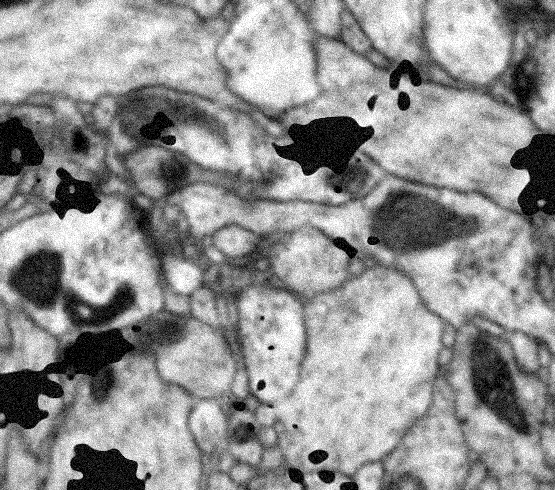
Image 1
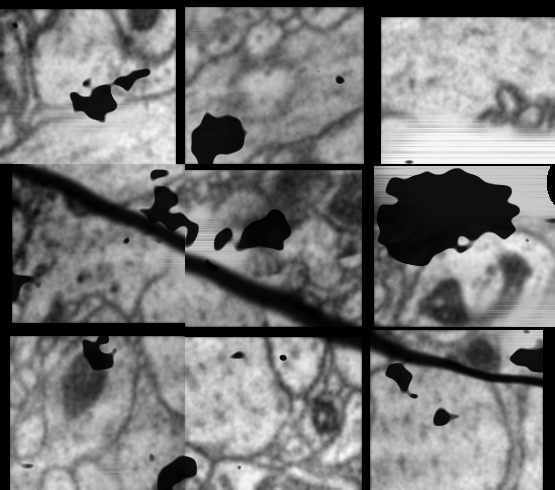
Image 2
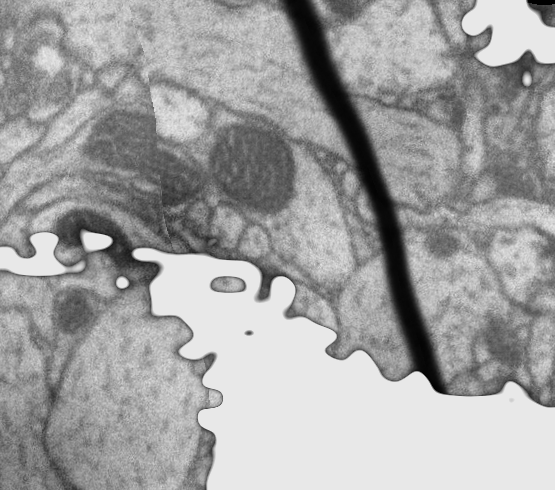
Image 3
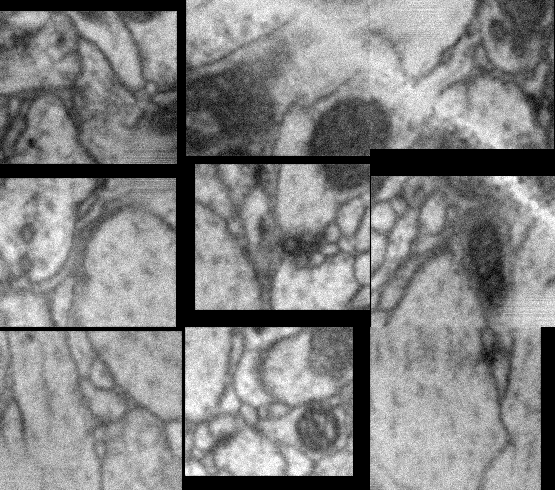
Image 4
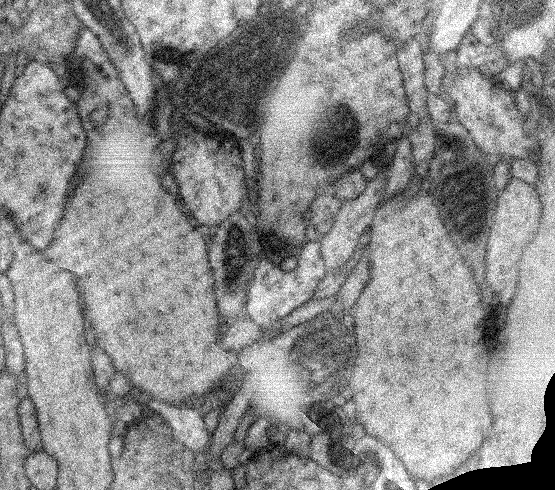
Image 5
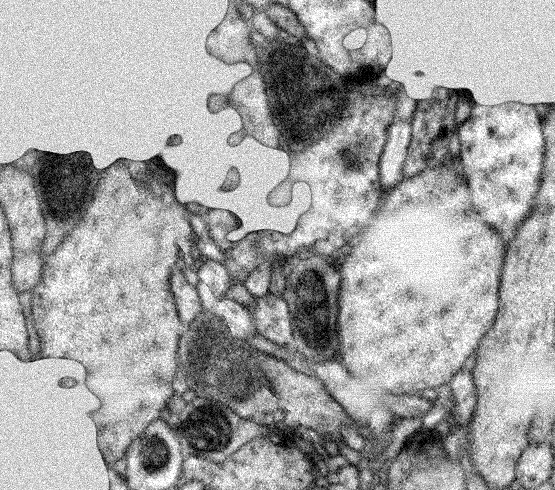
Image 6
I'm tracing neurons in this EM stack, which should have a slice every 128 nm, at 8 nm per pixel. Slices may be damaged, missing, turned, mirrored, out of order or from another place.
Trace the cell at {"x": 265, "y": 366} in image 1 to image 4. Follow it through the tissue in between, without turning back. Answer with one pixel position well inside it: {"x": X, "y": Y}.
{"x": 303, "y": 301}

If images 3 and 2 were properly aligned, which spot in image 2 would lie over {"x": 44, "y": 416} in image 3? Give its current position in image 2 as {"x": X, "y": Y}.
{"x": 519, "y": 424}

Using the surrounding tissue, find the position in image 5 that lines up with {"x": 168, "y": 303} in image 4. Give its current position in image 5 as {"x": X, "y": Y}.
{"x": 156, "y": 273}

